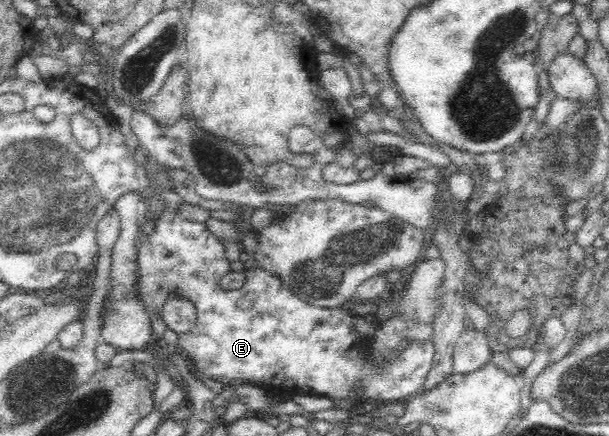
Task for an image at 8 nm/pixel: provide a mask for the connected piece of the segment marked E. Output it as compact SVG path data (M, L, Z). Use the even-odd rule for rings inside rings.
M169 209L157 221L155 233L151 237L137 237L137 258L141 271L139 292L153 315L161 310L171 293L189 296L197 306L197 319L193 329L178 336L178 345L187 350L196 363L196 367L205 377L219 383L242 383L259 386L267 395L284 396L302 393L303 395L328 396L331 400L368 399L378 406L389 402L398 403L413 393L417 393L427 379L435 357L435 340L432 332L426 330L399 342L385 363L377 365L371 335L359 338L357 333L357 315L342 306L324 308L311 305L285 287L275 275L261 268L245 271L246 282L234 290L221 289L218 281L228 272L230 262L224 254L224 246L215 234L203 222L193 222L181 218L178 211Z

